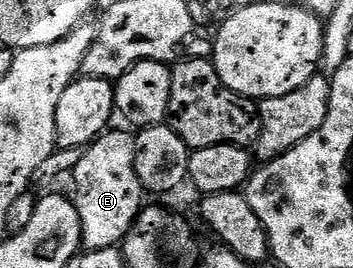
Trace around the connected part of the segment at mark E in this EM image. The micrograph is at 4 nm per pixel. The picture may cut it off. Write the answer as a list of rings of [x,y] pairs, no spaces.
[[[106,131],[85,149],[83,159],[73,169],[71,182],[77,194],[72,194],[71,200],[79,211],[79,223],[81,224],[81,244],[86,250],[91,249],[112,249],[120,246],[125,236],[131,231],[135,219],[140,215],[143,208],[141,196],[141,180],[135,171],[135,147],[133,146],[134,134],[113,133]]]

